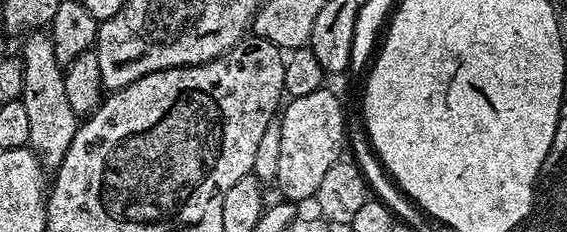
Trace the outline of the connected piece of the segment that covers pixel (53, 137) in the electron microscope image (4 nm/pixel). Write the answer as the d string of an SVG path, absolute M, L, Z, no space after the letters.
M32 31L22 38L23 92L21 100L29 118L29 148L38 157L44 170L54 171L65 159L69 143L79 130L80 118L73 111L69 98L65 96L64 66L57 63L53 55L53 43L43 31Z

